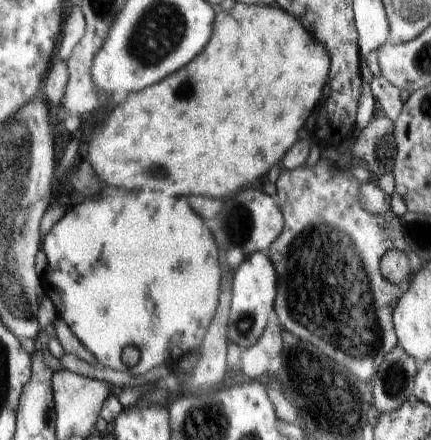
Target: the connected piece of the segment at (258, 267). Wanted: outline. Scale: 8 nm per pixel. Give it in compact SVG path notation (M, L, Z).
M250 254L233 272L232 300L228 314L228 340L241 348L248 349L261 338L267 319L273 314L276 299L277 273L267 254Z

